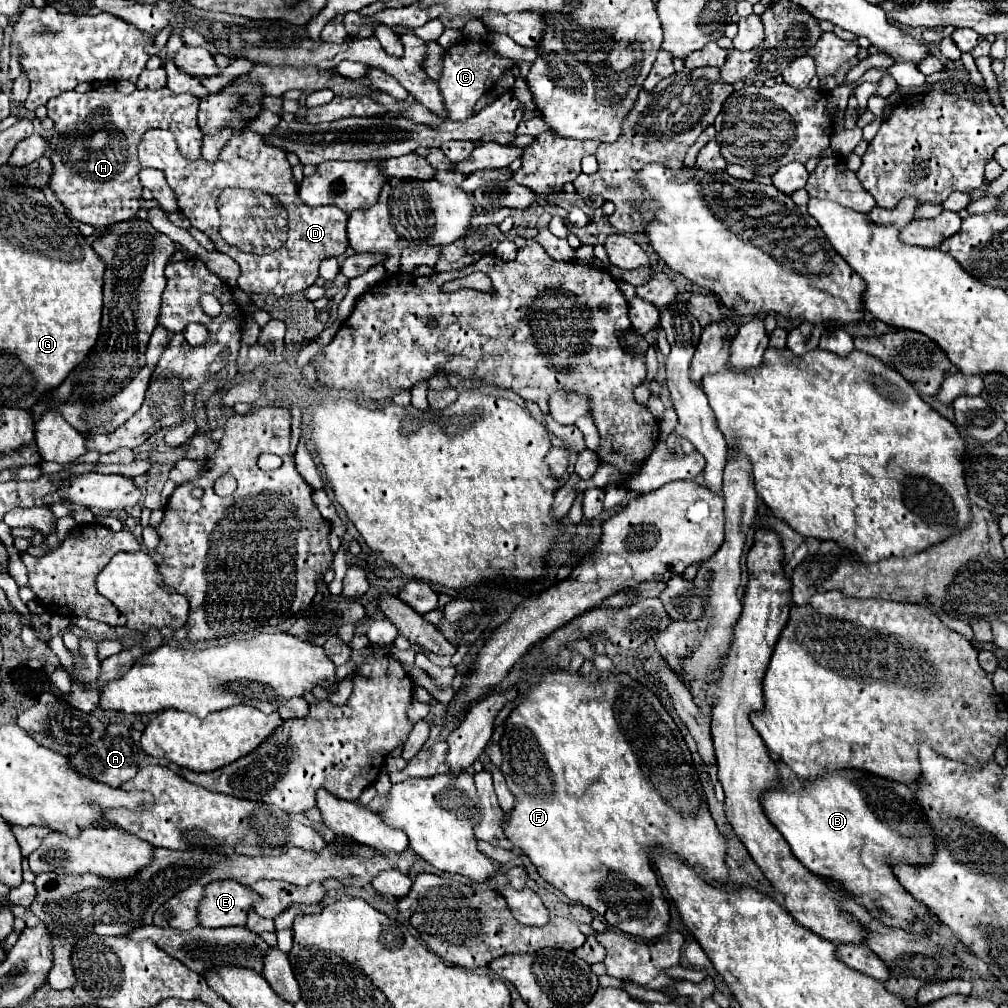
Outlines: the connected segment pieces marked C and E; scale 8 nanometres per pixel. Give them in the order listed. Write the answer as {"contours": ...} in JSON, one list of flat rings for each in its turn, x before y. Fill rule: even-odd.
{"contours":[[[457,42,443,56,443,74,437,84,445,98,445,106,451,120,467,120,469,116,473,116,475,102,489,90,489,86,495,86,495,82,499,82,499,78,517,64,515,60,501,58,485,42,481,42,477,50,479,52,475,52,475,42]],[[211,882,205,886,205,894,199,902,199,924,205,928,245,926,247,912,253,908,255,898,257,896,239,882]]]}

